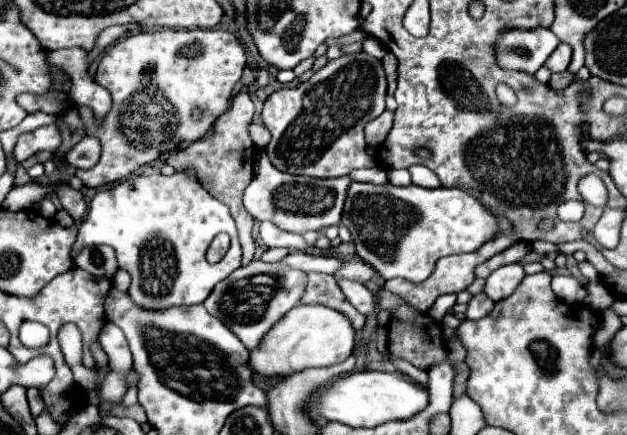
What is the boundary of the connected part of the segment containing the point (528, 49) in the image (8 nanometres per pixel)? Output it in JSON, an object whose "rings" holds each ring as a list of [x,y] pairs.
{"rings":[[[511,29],[501,33],[495,43],[495,59],[501,69],[535,73],[545,59],[557,49],[559,39],[551,33],[551,29]]]}

